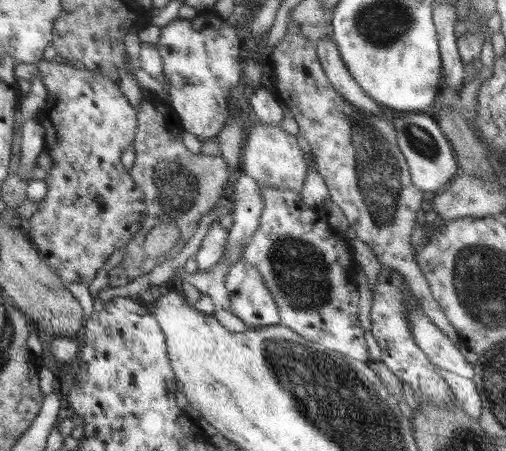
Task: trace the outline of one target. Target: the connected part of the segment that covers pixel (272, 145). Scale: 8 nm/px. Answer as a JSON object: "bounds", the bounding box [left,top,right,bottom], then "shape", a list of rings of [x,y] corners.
{"bounds":[241,120,308,189],"shape":[[[259,120],[259,123],[253,123],[246,138],[245,152],[241,155],[243,171],[248,177],[257,182],[281,186],[283,189],[302,189],[308,169],[295,136],[284,131],[281,126],[266,125]]]}

